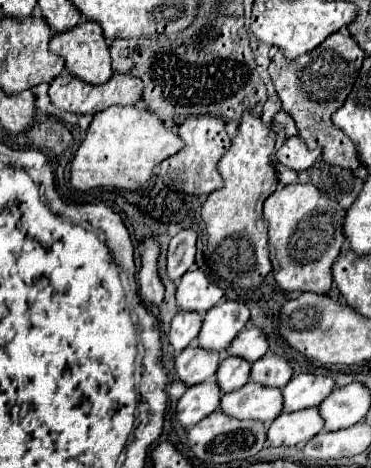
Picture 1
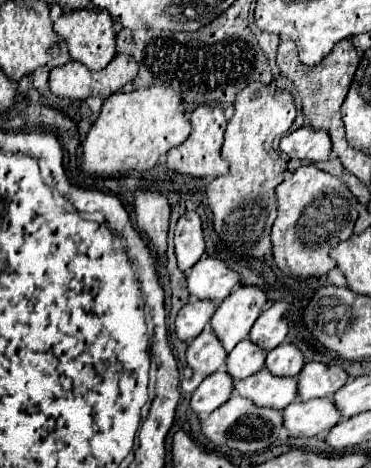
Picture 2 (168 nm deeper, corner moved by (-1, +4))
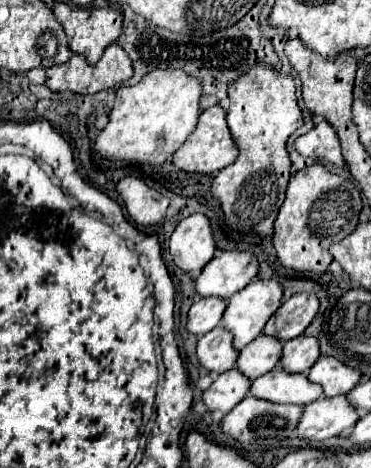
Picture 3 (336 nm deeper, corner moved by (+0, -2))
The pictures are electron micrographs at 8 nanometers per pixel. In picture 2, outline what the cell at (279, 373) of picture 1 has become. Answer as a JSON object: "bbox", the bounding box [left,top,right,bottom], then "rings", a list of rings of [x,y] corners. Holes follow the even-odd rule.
{"bbox":[264,343,304,377],"rings":[[[284,343],[284,345],[278,345],[276,349],[268,351],[264,367],[278,377],[296,377],[300,373],[300,369],[304,367],[304,357],[296,345]]]}

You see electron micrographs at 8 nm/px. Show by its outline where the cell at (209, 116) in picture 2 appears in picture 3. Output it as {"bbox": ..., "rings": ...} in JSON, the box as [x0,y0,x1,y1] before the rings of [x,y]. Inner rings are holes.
{"bbox":[173,105,239,173],"rings":[[[215,105],[201,113],[197,127],[189,135],[189,139],[179,147],[179,151],[173,155],[173,165],[177,165],[183,171],[191,171],[191,173],[215,173],[227,167],[229,163],[233,163],[237,159],[237,153],[239,153],[237,145],[227,127],[225,109]]]}

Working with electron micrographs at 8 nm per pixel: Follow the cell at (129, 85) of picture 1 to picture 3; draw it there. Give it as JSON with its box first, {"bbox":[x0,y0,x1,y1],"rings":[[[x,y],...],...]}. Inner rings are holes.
{"bbox":[45,43,133,95],"rings":[[[111,43],[103,57],[99,59],[97,65],[89,65],[85,57],[81,55],[73,55],[67,63],[63,65],[55,65],[55,67],[49,67],[47,69],[47,81],[45,85],[51,89],[51,91],[73,91],[73,93],[79,93],[79,95],[95,95],[99,91],[105,91],[105,89],[111,89],[111,87],[119,87],[121,83],[125,83],[127,79],[131,79],[133,75],[133,67],[131,67],[131,59],[129,55],[123,51],[121,45],[117,43]]]}

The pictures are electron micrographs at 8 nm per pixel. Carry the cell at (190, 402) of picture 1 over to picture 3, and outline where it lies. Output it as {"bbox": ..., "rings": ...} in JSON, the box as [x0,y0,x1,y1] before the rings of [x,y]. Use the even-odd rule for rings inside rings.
{"bbox":[203,367,251,413],"rings":[[[235,367],[221,373],[213,385],[203,393],[203,403],[209,411],[223,411],[229,413],[245,395],[249,393],[251,381],[245,379]]]}

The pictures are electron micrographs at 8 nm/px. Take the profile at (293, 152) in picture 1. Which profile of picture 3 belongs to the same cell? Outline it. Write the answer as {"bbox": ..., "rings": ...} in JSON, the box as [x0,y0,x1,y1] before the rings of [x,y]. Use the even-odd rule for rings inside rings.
{"bbox":[295,119,345,167],"rings":[[[325,119],[319,121],[309,133],[297,137],[295,149],[301,155],[311,157],[315,161],[323,161],[323,163],[329,163],[333,167],[345,167],[337,131],[333,129],[331,123],[325,123]]]}

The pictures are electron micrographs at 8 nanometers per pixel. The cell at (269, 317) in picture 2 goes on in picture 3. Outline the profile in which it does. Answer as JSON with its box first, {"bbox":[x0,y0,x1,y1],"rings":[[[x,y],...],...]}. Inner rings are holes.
{"bbox":[263,293,319,341],"rings":[[[295,293],[283,301],[277,313],[269,319],[263,333],[275,335],[283,341],[303,335],[319,311],[319,299],[315,293]]]}

